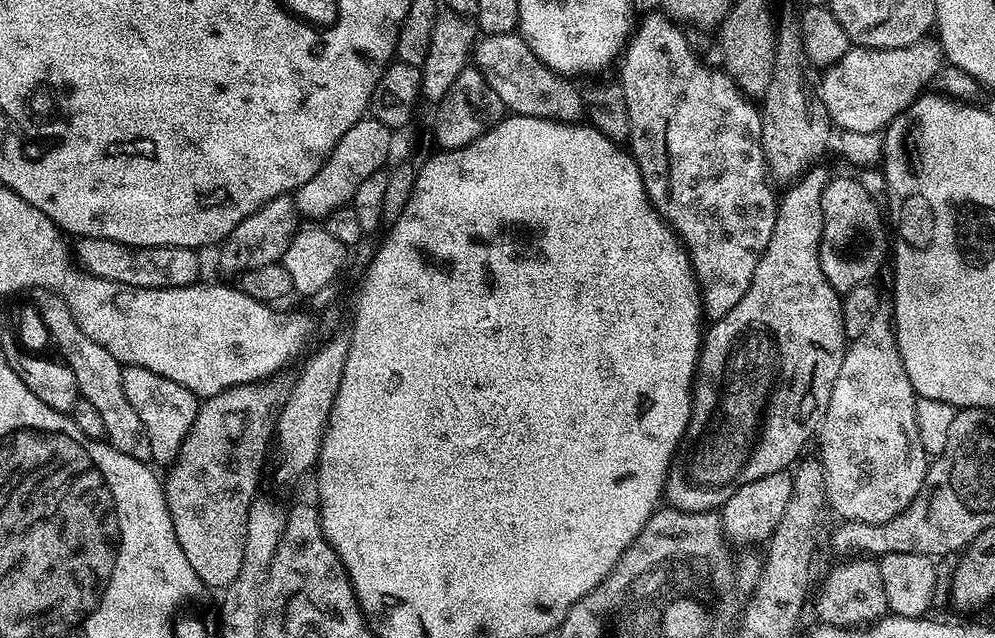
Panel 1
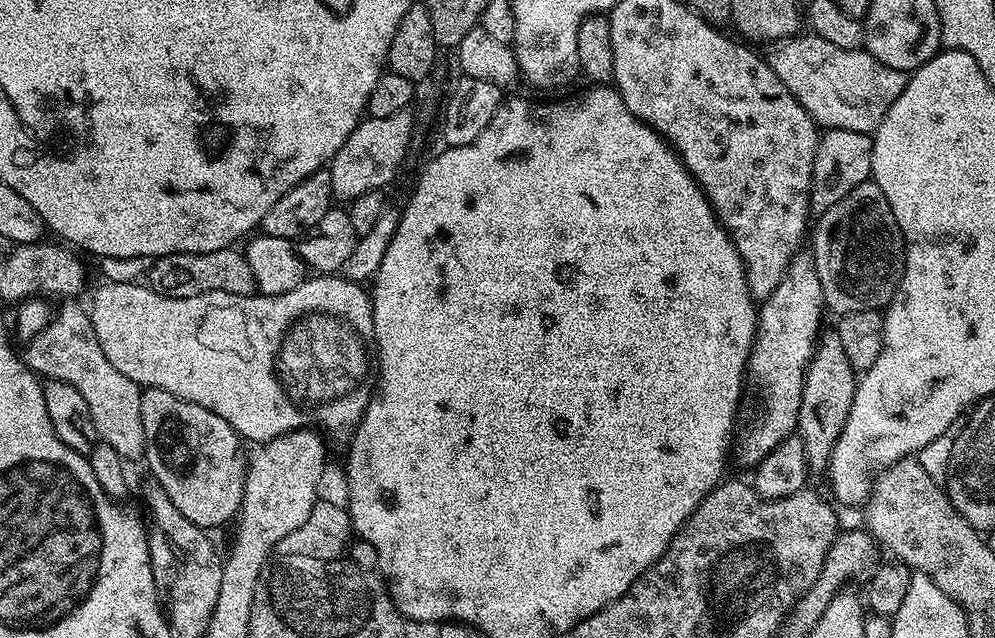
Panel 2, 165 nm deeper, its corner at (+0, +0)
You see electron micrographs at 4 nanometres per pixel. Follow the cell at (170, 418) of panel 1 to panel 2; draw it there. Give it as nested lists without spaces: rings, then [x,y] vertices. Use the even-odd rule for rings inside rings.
[[[145,388],[140,393],[142,402],[142,430],[146,430],[146,450],[144,460],[156,480],[170,494],[170,502],[190,518],[198,527],[213,530],[227,520],[237,519],[242,506],[244,483],[248,474],[246,452],[240,449],[242,437],[226,423],[218,414],[206,410],[202,406],[194,406],[194,402],[186,402],[182,398],[174,398],[174,394],[166,394],[166,390]]]

